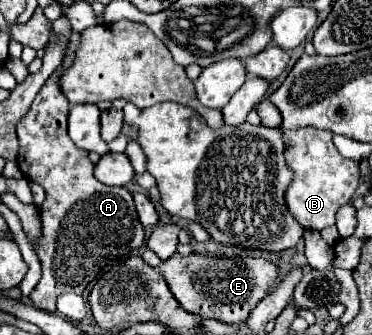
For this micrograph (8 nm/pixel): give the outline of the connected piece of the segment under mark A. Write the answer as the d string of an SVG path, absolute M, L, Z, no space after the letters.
M73 32L67 40L61 66L43 84L31 104L31 110L17 124L17 166L27 180L41 184L47 192L47 200L39 210L43 238L41 246L37 248L43 276L29 296L33 306L45 312L57 312L57 298L65 292L83 294L87 284L93 282L97 274L101 276L113 266L113 254L115 264L119 264L137 252L145 238L145 230L139 224L131 192L123 186L101 184L93 176L95 164L89 160L89 154L77 148L67 134L69 100L63 96L59 78L67 68L71 68L79 44L81 34Z

